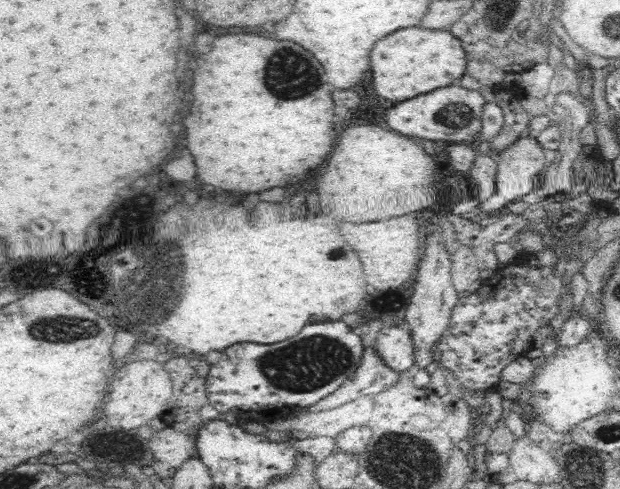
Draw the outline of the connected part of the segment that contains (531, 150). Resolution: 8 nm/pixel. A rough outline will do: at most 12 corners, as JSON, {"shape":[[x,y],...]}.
{"shape":[[529,132],[504,144],[482,214],[513,211],[551,155]]}

